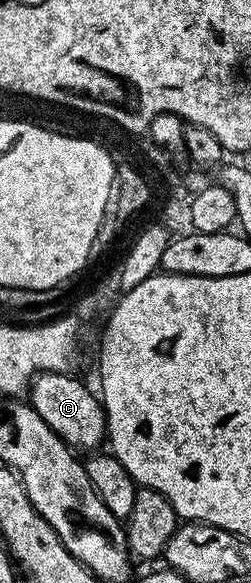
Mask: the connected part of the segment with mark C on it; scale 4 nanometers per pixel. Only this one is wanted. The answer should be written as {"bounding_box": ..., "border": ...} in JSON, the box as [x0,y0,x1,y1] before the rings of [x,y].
{"bounding_box":[27,372,107,450],"border":[[[38,372],[27,389],[28,403],[55,430],[55,434],[69,445],[70,449],[97,450],[107,440],[105,409],[98,397],[85,384],[80,384],[69,372]]]}

